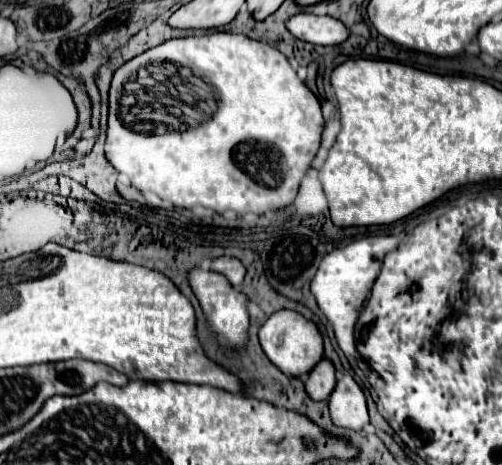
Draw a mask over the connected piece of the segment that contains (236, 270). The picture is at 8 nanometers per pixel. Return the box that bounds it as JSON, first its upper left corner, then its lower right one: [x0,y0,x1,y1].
[210,256,246,288]

